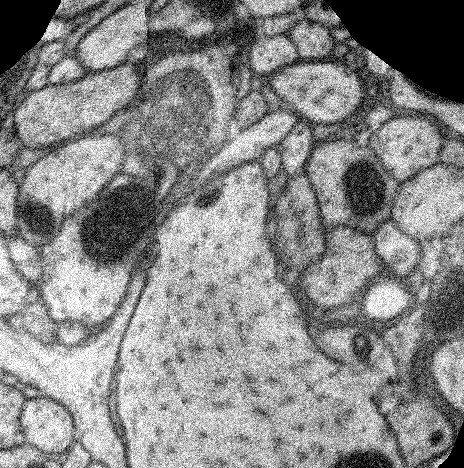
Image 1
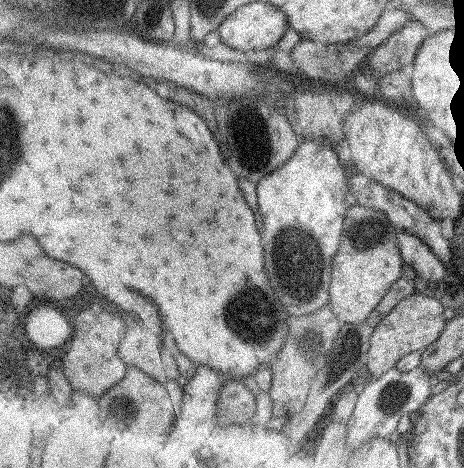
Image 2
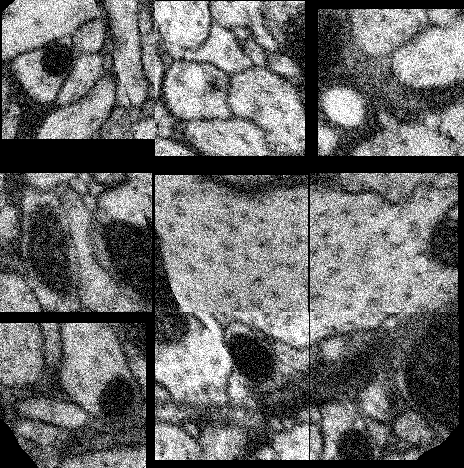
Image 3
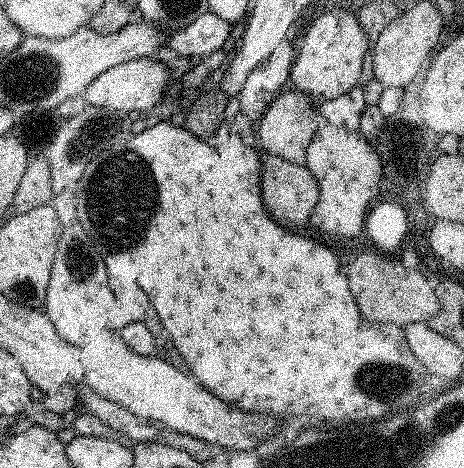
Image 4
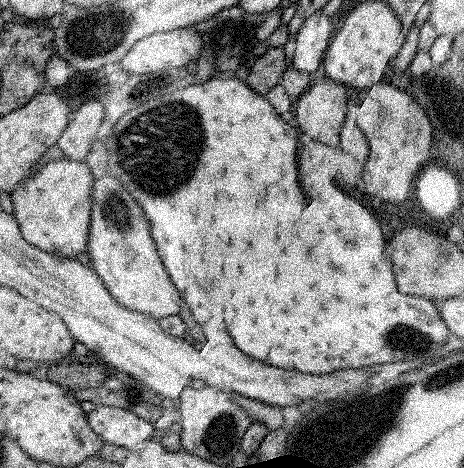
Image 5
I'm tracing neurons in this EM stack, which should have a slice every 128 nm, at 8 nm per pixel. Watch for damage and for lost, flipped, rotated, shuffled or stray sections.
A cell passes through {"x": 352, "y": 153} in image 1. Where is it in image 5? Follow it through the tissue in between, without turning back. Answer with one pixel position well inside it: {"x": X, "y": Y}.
{"x": 320, "y": 112}

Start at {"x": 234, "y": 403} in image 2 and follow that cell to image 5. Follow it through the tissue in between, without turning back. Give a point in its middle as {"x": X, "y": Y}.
{"x": 267, "y": 72}

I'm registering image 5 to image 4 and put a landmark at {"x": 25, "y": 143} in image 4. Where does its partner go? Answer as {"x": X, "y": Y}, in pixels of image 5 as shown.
{"x": 69, "y": 97}

